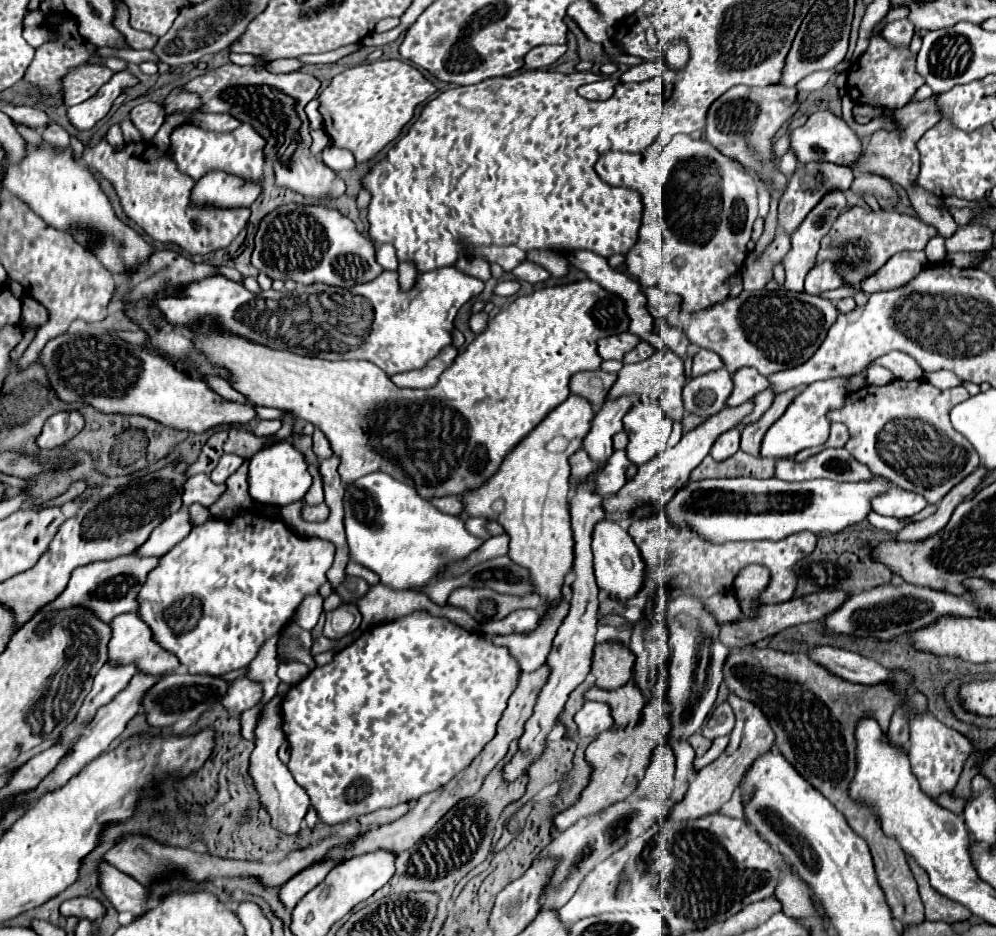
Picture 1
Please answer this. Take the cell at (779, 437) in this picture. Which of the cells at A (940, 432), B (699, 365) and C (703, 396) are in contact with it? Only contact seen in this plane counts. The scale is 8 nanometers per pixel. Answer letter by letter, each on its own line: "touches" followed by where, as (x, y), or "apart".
A: touches (836, 408)
B: apart
C: apart

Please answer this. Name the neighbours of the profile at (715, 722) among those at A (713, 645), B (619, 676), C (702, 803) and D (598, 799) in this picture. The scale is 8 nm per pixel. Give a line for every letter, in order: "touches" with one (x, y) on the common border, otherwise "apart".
A: touches (706, 718)
B: apart
C: touches (734, 715)
D: apart

